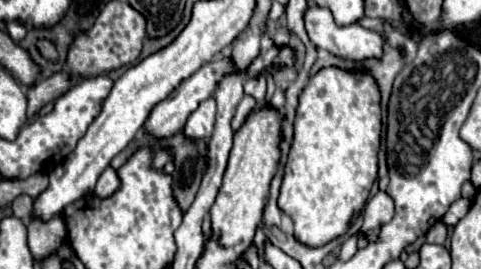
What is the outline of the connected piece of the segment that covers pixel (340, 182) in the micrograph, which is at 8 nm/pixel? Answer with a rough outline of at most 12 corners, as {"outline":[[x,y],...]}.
{"outline":[[321,69],[277,199],[321,247],[377,179],[379,87]]}

